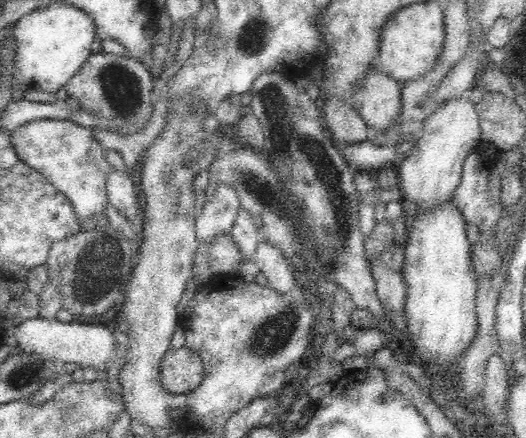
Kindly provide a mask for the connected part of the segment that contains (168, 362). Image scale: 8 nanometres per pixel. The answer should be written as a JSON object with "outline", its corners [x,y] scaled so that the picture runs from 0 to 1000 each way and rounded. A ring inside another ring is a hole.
{"outline":[[[356,792],[323,795],[304,829],[308,881],[331,902],[369,890],[390,854],[380,813]]]}

